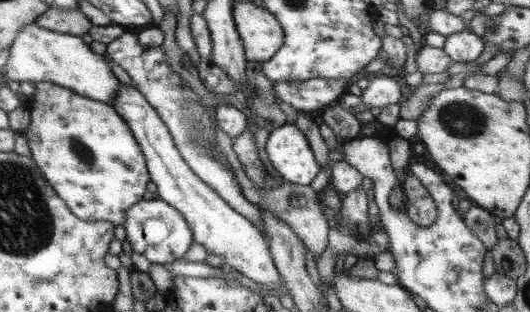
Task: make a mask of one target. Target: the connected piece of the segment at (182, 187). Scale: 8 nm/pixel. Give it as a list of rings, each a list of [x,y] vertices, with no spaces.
[[[122,83],[120,92],[113,101],[115,111],[125,120],[145,156],[150,181],[156,185],[159,197],[181,212],[191,228],[194,242],[200,243],[209,253],[220,255],[225,260],[224,265],[236,269],[258,284],[280,287],[282,277],[262,231],[229,207],[212,187],[193,173],[175,147],[169,128],[145,96],[137,88]]]

